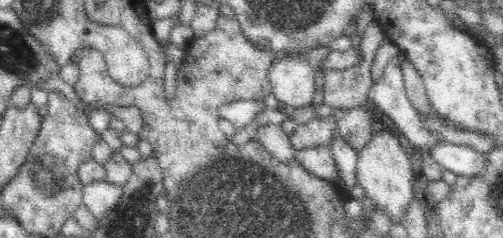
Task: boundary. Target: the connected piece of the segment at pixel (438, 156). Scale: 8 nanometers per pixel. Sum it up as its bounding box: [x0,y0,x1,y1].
[426,141,486,177]

